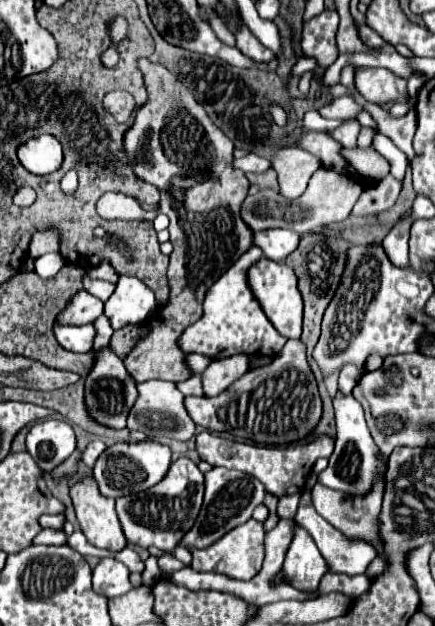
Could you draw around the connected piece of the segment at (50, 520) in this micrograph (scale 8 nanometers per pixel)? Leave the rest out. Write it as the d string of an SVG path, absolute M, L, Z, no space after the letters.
M60 513L60 515L42 515L40 517L40 525L42 527L50 527L50 529L62 529L66 517Z

